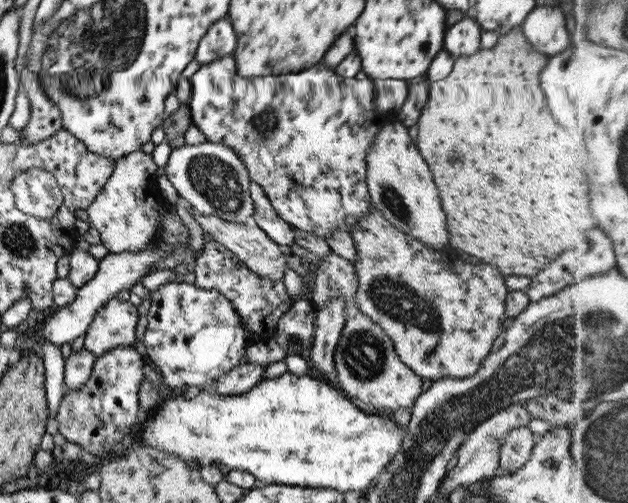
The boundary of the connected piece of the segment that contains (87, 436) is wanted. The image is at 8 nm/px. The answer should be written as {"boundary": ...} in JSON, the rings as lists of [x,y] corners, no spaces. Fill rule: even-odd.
{"boundary":[[[133,346],[111,348],[96,358],[89,380],[78,391],[70,391],[66,388],[64,397],[60,400],[60,406],[56,410],[54,416],[56,428],[65,440],[82,447],[85,453],[89,453],[89,456],[100,456],[105,461],[109,461],[107,457],[112,452],[112,448],[117,445],[121,446],[123,440],[128,440],[134,430],[138,428],[137,411],[139,404],[137,393],[144,380],[144,375],[142,375],[143,363],[147,363],[147,360]]]}

